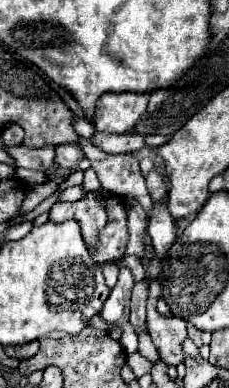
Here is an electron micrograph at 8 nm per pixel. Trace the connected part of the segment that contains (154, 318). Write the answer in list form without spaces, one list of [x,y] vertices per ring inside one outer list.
[[[157,281],[149,283],[149,301],[147,301],[147,327],[149,335],[159,349],[161,359],[167,365],[179,365],[185,361],[183,341],[187,339],[187,323],[177,317],[161,315],[155,305],[161,297],[161,287]]]

